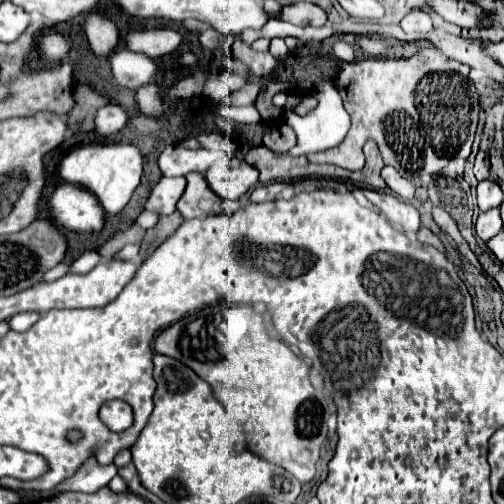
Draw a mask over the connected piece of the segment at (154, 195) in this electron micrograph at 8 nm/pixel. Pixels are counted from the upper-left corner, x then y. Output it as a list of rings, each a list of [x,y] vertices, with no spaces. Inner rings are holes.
[[[162,178],[150,192],[144,208],[150,212],[156,212],[158,216],[168,216],[176,210],[176,202],[180,200],[184,192],[186,180],[180,178]]]

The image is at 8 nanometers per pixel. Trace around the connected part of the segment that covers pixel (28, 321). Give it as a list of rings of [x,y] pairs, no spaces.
[[[26,312],[26,314],[16,314],[12,320],[10,320],[10,330],[14,332],[22,332],[22,330],[28,330],[36,320],[40,318],[38,312]]]

